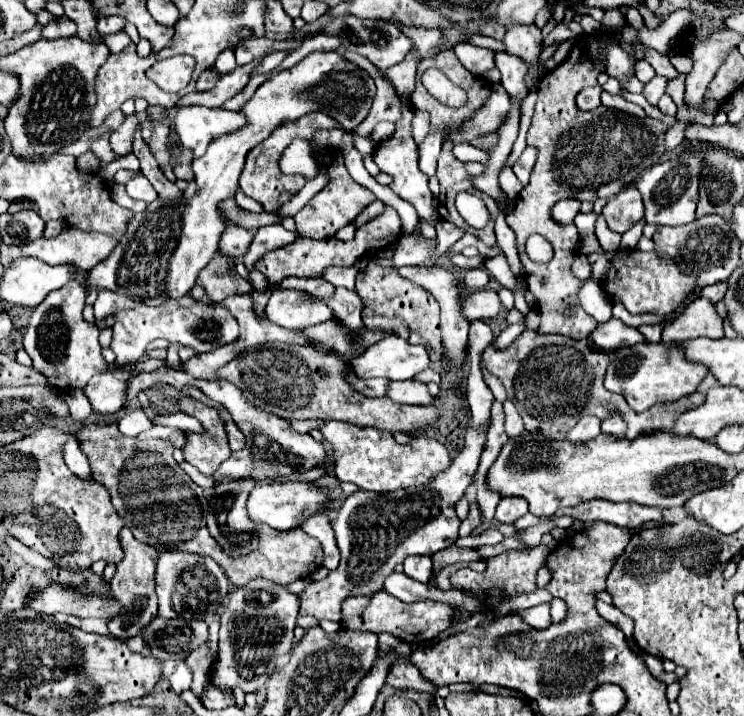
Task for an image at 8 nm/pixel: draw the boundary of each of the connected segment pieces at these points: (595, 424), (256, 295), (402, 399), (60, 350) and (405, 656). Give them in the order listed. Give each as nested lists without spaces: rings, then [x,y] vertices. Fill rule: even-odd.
[[[582,416],[578,424],[568,432],[566,440],[570,442],[588,442],[600,434],[600,418],[596,416]]]
[[[270,284],[270,288],[264,290],[264,292],[258,292],[258,290],[252,292],[252,304],[254,304],[256,316],[262,316],[262,314],[264,314],[264,306],[266,306],[266,302],[268,302],[268,296],[270,296],[278,286],[280,286],[280,284]]]
[[[414,380],[404,382],[390,382],[388,398],[392,398],[398,404],[418,404],[418,406],[430,406],[434,402],[434,396],[428,392],[428,386]]]
[[[84,278],[68,282],[64,288],[56,290],[56,294],[50,294],[40,306],[34,308],[30,324],[24,332],[24,350],[32,358],[36,372],[44,374],[48,384],[58,390],[84,388],[92,376],[108,370],[108,364],[100,354],[102,348],[98,344],[98,328],[84,322],[82,318],[84,300]]]
[[[401,642],[398,646],[398,658],[394,660],[386,684],[398,688],[398,690],[420,690],[420,692],[430,692],[436,694],[436,688],[432,684],[428,684],[418,668],[410,662],[410,655],[412,653],[411,645],[406,642]]]

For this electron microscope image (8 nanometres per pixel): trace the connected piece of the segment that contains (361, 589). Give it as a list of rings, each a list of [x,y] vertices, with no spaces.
[[[474,320],[469,327],[469,352],[471,359],[470,378],[466,384],[466,400],[472,410],[472,420],[466,432],[466,446],[454,458],[452,466],[436,476],[434,482],[426,486],[414,486],[408,490],[396,490],[388,494],[376,494],[360,490],[346,498],[338,516],[332,524],[338,548],[342,552],[340,566],[332,570],[324,580],[310,582],[304,592],[298,594],[300,598],[300,614],[314,616],[318,620],[340,620],[340,604],[348,596],[358,594],[372,594],[384,588],[386,576],[394,572],[394,566],[404,562],[406,556],[424,554],[432,556],[448,546],[454,544],[458,538],[460,520],[454,512],[456,502],[464,496],[466,488],[472,484],[474,472],[480,464],[480,454],[484,450],[486,432],[482,426],[490,420],[490,406],[492,406],[492,392],[482,380],[480,372],[480,358],[493,341],[490,327],[481,320]]]

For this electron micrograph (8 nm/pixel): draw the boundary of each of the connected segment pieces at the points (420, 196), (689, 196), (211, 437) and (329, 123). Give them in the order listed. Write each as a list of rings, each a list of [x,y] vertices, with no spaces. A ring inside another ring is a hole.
[[[406,104],[406,106],[402,108],[402,118],[400,118],[400,122],[396,124],[396,132],[394,132],[388,140],[384,140],[384,142],[378,144],[378,148],[376,148],[376,152],[374,152],[374,162],[376,162],[376,166],[378,166],[382,172],[394,176],[392,190],[394,190],[402,200],[410,202],[410,204],[416,208],[416,212],[418,212],[420,218],[430,220],[430,218],[436,214],[436,208],[434,208],[434,204],[432,204],[432,194],[430,194],[430,190],[428,190],[428,176],[422,174],[420,168],[418,168],[418,146],[416,146],[416,142],[414,142],[414,138],[412,138],[412,130],[410,130],[412,116],[414,116],[414,112],[412,112],[412,108]]]
[[[702,150],[682,152],[676,158],[656,164],[640,176],[634,186],[640,190],[646,204],[646,222],[656,226],[682,226],[694,222],[694,212],[698,204],[698,182],[702,168]]]
[[[162,386],[160,392],[162,392],[162,398],[164,398],[164,400],[170,400],[172,404],[178,406],[180,412],[198,418],[198,422],[202,424],[204,434],[196,434],[196,432],[184,430],[184,434],[186,434],[186,444],[182,446],[182,450],[184,450],[186,462],[190,462],[192,466],[196,466],[204,476],[210,476],[210,474],[212,474],[224,460],[228,460],[228,456],[232,454],[232,452],[230,452],[230,446],[228,446],[228,436],[226,436],[226,428],[224,428],[224,418],[220,416],[220,412],[218,412],[216,408],[194,400],[192,396],[184,394],[182,390],[176,390],[176,388],[172,388],[172,386]]]
[[[310,112],[310,114],[304,114],[302,118],[298,120],[292,120],[292,122],[284,122],[280,124],[280,128],[276,128],[276,132],[272,132],[272,136],[268,136],[268,140],[260,142],[256,148],[252,148],[248,152],[248,158],[246,158],[246,164],[244,164],[244,170],[242,170],[242,176],[240,176],[240,190],[258,200],[266,212],[274,212],[278,214],[280,212],[280,194],[282,192],[290,192],[290,194],[298,194],[302,190],[302,176],[286,176],[280,172],[278,168],[278,160],[280,160],[280,154],[284,152],[286,146],[290,146],[290,142],[294,138],[302,138],[310,144],[312,148],[312,154],[322,154],[322,166],[330,166],[332,164],[332,156],[330,156],[330,148],[324,146],[320,148],[314,140],[314,132],[318,130],[324,130],[324,128],[340,128],[340,124],[336,124],[336,120],[332,120],[330,116],[326,116],[324,112]]]

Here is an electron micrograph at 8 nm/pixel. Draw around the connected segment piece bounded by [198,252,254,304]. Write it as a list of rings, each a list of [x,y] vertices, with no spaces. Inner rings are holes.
[[[220,252],[200,272],[198,284],[204,286],[210,302],[214,302],[214,304],[220,304],[230,294],[250,294],[254,290],[248,280],[244,280],[242,276],[238,276],[234,272],[232,260],[228,260]]]

